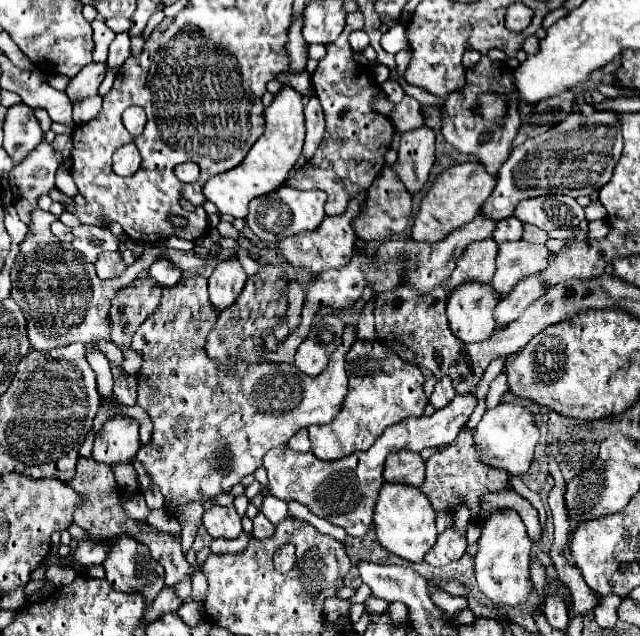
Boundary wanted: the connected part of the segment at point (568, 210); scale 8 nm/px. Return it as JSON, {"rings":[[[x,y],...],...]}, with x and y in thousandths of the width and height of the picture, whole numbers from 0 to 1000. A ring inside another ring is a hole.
{"rings":[[[852,307],[814,316],[802,335],[814,351],[839,354],[848,363],[892,360],[914,344],[911,325],[886,307]]]}

